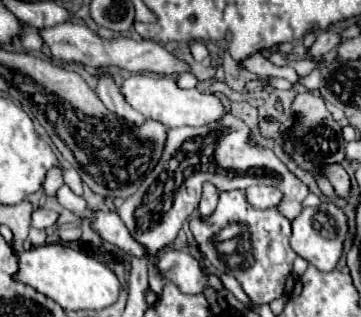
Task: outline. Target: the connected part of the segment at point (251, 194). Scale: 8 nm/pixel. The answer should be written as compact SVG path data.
M248 187L244 191L248 195L248 203L252 203L252 207L256 209L268 209L268 207L276 207L282 199L282 193L276 187Z

